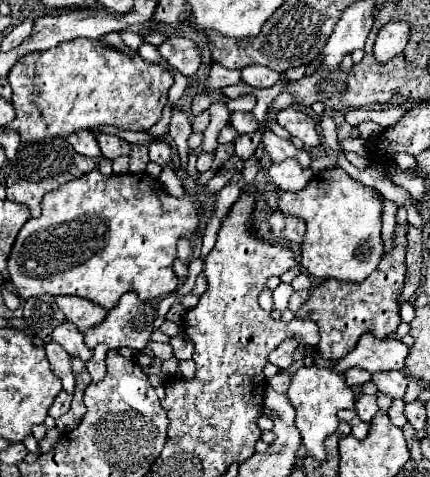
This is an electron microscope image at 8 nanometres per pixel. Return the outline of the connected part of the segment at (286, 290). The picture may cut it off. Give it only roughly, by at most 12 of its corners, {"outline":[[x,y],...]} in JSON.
{"outline":[[291,284],[273,290],[274,307],[284,311],[293,294]]}

